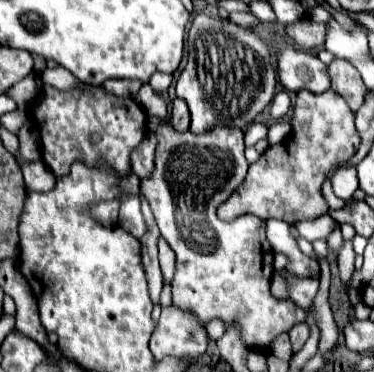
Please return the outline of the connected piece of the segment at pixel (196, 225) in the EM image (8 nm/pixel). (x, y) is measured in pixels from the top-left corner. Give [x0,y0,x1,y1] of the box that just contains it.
[137,84,305,348]

